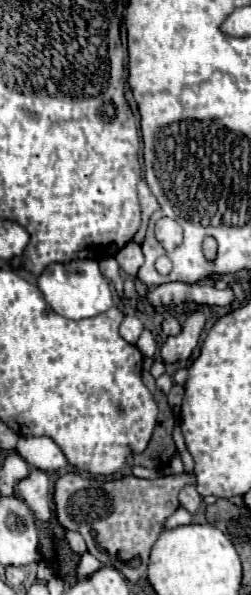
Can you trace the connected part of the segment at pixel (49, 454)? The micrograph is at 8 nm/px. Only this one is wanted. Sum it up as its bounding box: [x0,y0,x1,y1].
[17,438,67,472]

